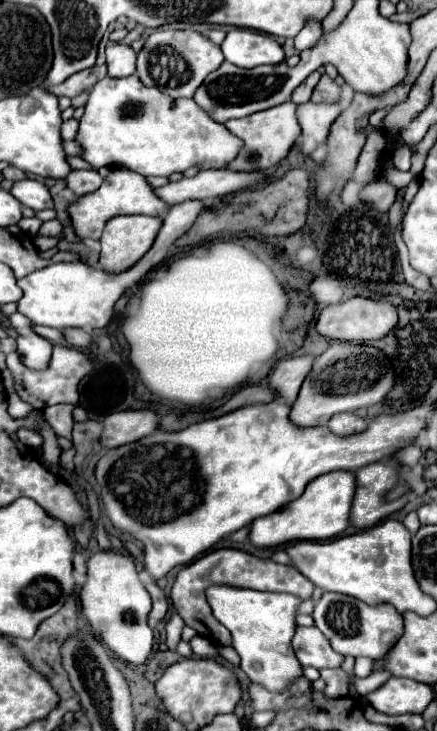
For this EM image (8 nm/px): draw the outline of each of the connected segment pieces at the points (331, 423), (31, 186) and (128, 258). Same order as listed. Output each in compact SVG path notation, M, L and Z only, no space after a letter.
M340 412L334 414L328 420L328 428L336 432L336 436L350 436L350 434L360 434L368 428L368 418L360 418L352 412Z
M20 180L12 186L10 190L14 194L16 200L20 200L24 206L32 208L32 210L44 210L44 208L54 208L52 196L48 192L48 188L40 182L40 180Z
M118 216L108 220L100 238L100 264L108 274L132 268L152 246L162 220L150 216Z

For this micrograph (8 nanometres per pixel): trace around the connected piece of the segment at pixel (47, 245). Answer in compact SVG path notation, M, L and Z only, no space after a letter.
M38 234L38 236L34 238L34 244L36 244L40 250L50 250L50 248L54 248L62 238L64 238L62 234L60 234L60 236L44 236L44 234Z

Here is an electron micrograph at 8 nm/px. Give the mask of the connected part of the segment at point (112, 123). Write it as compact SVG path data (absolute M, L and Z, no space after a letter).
M106 76L92 88L76 140L84 148L82 158L94 168L122 166L142 176L170 176L192 166L226 168L242 148L242 140L214 122L194 100L172 100L160 88L140 84L138 76Z

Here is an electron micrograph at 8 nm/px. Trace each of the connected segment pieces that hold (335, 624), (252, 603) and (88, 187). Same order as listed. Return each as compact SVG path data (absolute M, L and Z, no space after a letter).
M326 592L312 612L312 618L316 626L322 630L322 634L330 640L332 648L342 656L366 656L372 660L378 660L388 654L388 650L400 640L404 634L404 618L396 608L388 604L380 604L380 608L372 608L364 604L362 600L356 600L352 596Z
M212 586L206 592L208 604L218 622L222 622L234 642L234 650L242 658L240 668L254 682L264 684L268 690L286 690L298 676L302 666L292 652L292 636L296 630L298 598L280 592L256 592L228 586Z
M72 170L66 176L66 184L76 196L86 196L86 194L100 188L102 176L98 172L94 172L94 170Z

